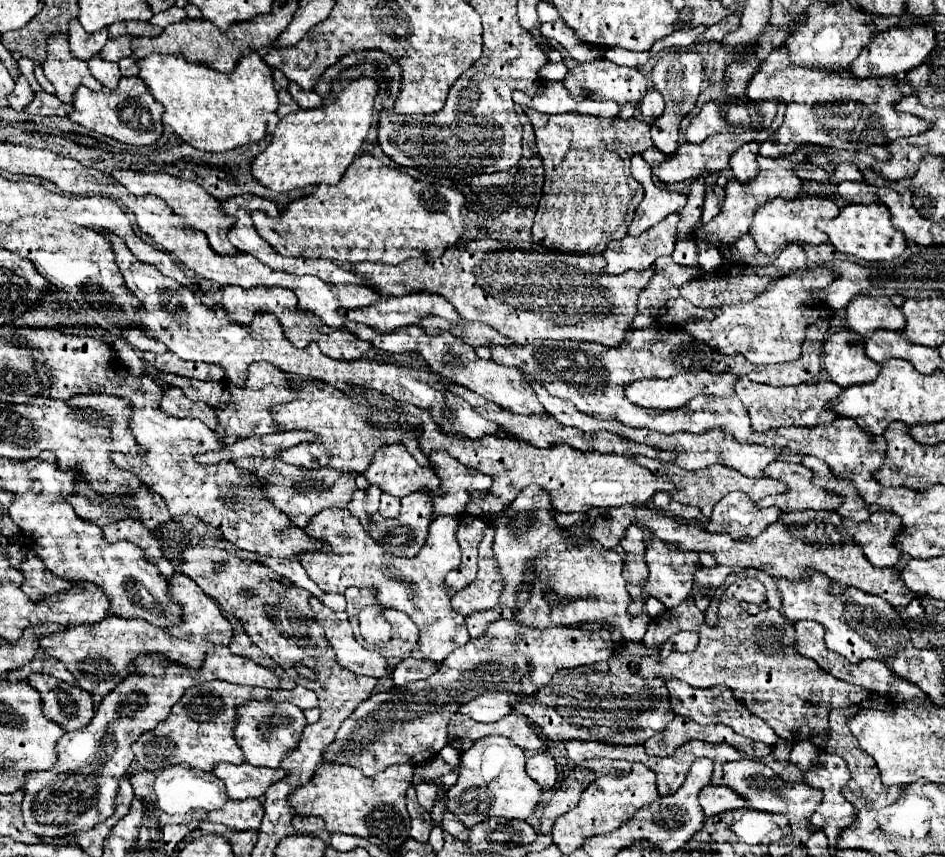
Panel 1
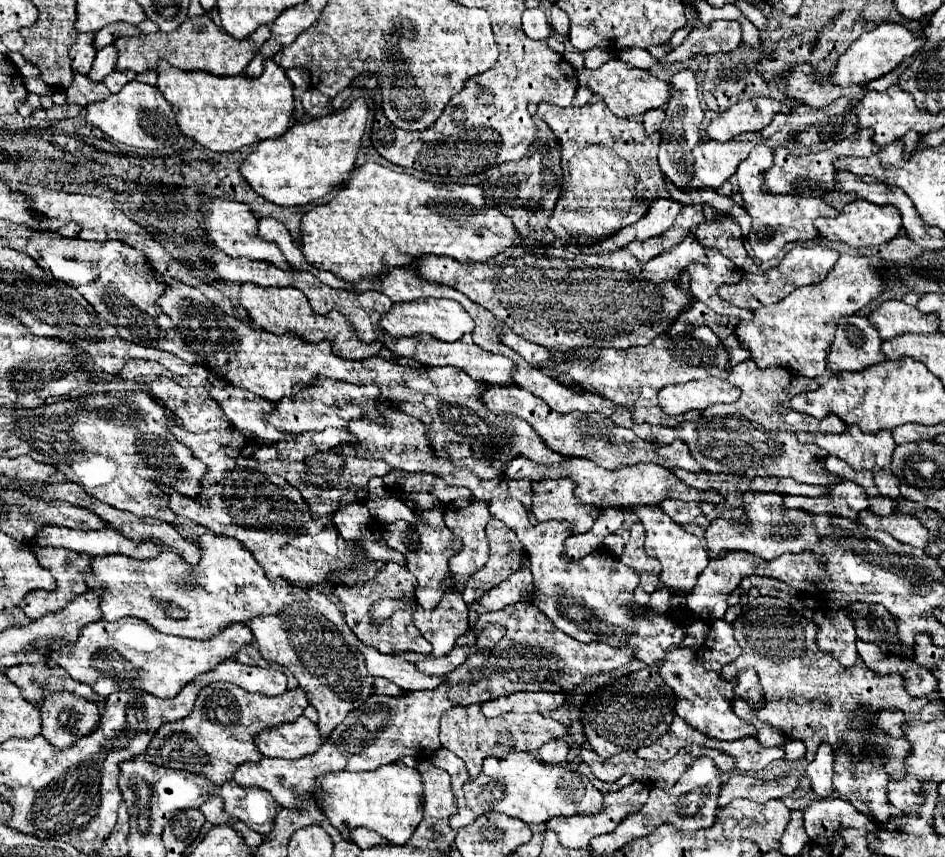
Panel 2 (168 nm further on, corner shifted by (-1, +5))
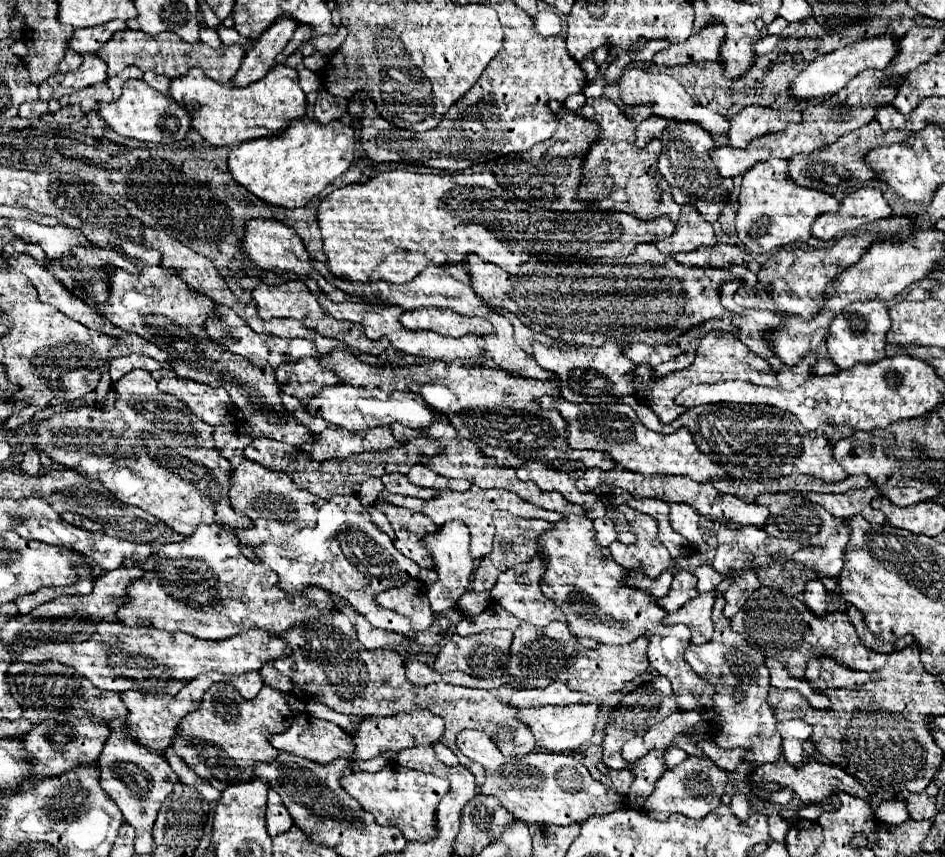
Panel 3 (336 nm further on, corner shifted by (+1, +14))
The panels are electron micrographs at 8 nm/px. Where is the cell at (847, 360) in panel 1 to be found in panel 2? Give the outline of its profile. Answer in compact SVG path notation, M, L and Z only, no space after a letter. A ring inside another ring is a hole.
M851 314L837 324L835 340L827 356L827 366L837 374L843 370L859 372L873 364L881 364L887 358L879 346L881 338L869 320L865 316Z

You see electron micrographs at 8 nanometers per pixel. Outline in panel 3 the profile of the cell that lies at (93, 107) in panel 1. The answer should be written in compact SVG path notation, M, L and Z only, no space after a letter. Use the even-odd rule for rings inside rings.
M129 79L123 85L123 93L113 103L103 103L99 109L99 115L109 123L109 127L125 137L147 141L147 143L159 143L169 145L185 139L187 131L191 129L191 117L177 101L161 95L153 87L149 87L145 81Z

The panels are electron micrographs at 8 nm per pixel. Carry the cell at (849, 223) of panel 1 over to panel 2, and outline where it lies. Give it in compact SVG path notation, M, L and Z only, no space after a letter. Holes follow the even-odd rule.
M867 200L849 202L843 212L835 218L815 218L815 226L819 234L831 242L843 242L851 248L869 248L869 246L883 246L889 244L903 228L901 214L895 206L877 206Z

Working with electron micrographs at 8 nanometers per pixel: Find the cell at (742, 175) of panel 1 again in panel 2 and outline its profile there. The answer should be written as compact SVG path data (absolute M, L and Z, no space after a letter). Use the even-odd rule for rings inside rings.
M755 146L751 150L751 156L747 156L739 168L737 168L737 182L739 182L739 192L743 194L745 200L745 210L753 218L751 232L747 234L749 246L753 250L753 256L761 262L769 262L775 258L787 242L805 242L811 238L819 236L819 230L815 228L813 220L817 216L837 216L839 212L825 204L821 198L809 198L809 196L791 196L791 194L767 194L763 190L763 174L769 170L773 164L771 150L767 146Z

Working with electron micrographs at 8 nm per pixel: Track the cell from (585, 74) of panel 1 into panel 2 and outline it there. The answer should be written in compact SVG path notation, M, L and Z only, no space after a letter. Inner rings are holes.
M611 58L597 70L579 68L577 82L579 82L579 86L589 88L595 96L601 96L601 100L607 104L607 108L619 118L635 118L635 116L645 114L651 108L665 108L667 100L669 100L667 82L651 76L647 70L631 68L627 62L623 62L619 58Z

